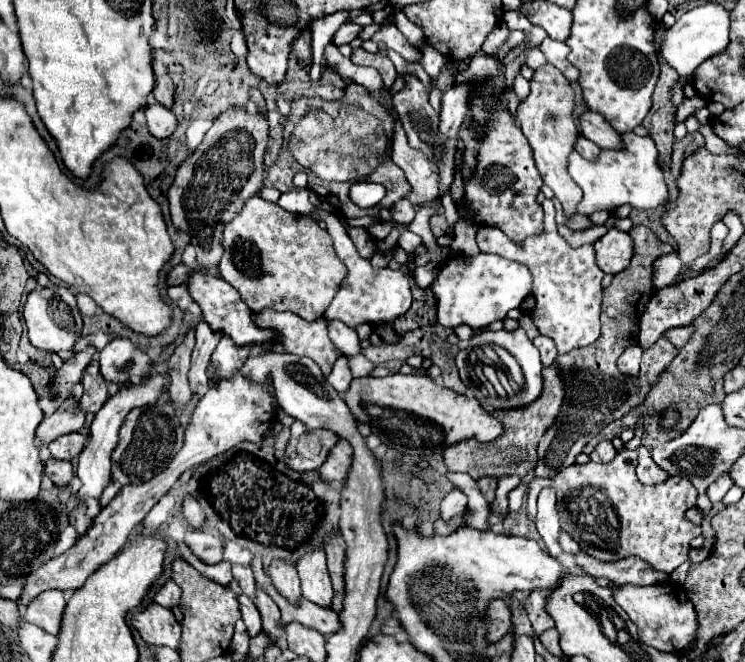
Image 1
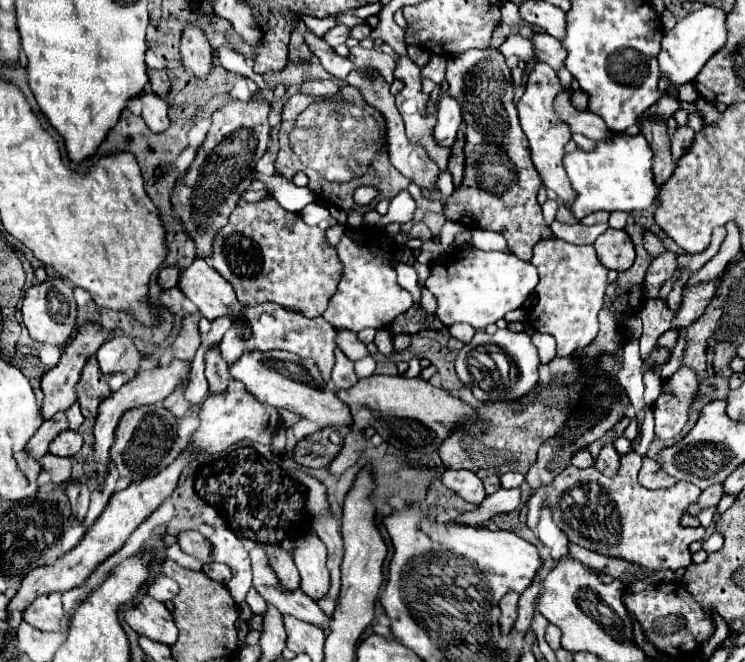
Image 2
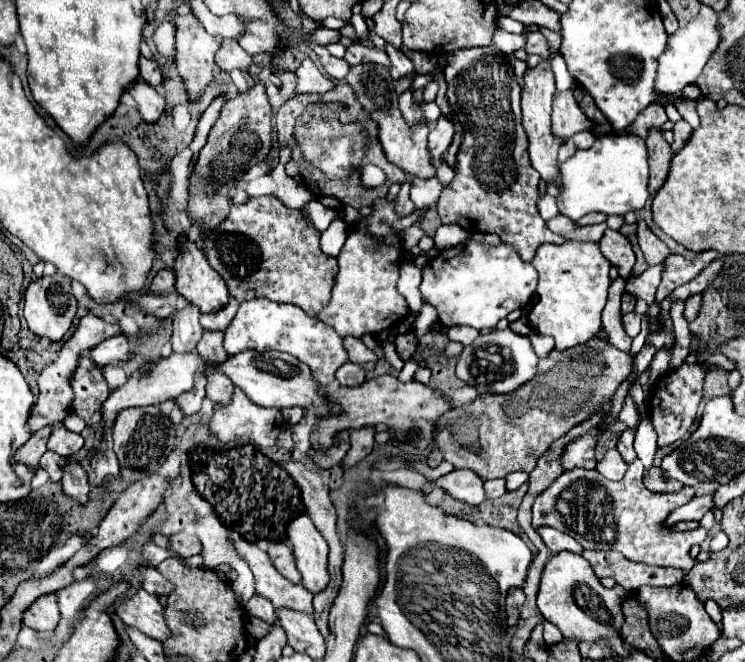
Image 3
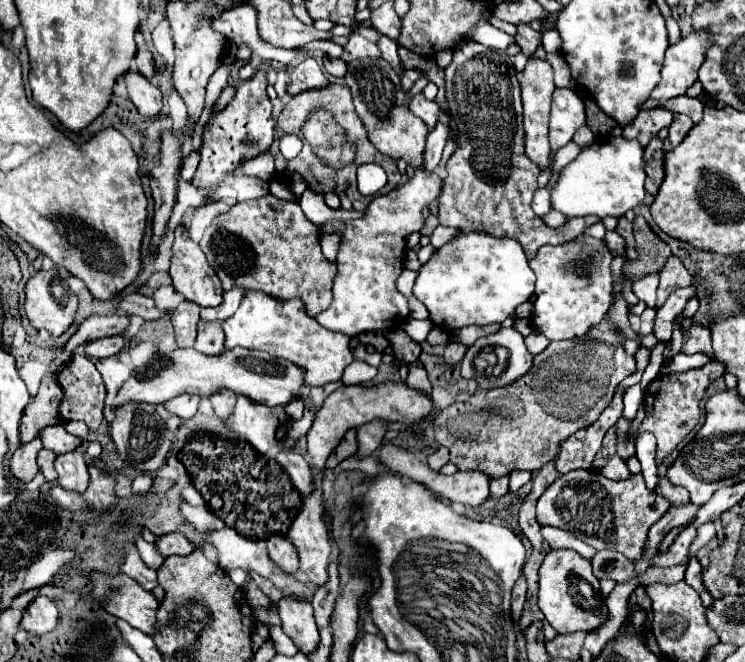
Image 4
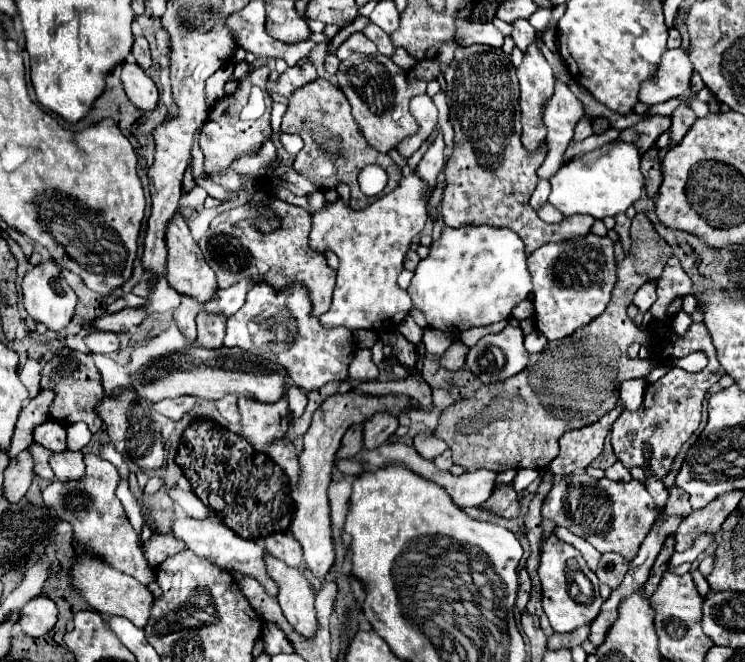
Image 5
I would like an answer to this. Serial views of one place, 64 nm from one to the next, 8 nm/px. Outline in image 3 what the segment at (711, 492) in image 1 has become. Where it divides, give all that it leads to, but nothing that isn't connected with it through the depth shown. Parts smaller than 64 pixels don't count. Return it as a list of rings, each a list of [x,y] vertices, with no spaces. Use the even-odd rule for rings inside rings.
[[[700,496],[700,498],[692,498],[690,502],[678,506],[676,510],[672,510],[666,520],[664,520],[664,528],[674,526],[676,522],[684,522],[684,520],[700,520],[712,506],[712,496]]]

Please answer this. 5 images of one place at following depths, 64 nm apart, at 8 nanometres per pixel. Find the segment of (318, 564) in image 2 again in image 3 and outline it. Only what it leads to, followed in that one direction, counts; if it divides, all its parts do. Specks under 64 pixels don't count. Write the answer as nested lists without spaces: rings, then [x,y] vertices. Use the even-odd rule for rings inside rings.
[[[308,514],[298,516],[288,526],[288,538],[294,546],[294,556],[298,570],[302,574],[302,584],[312,592],[322,592],[328,578],[328,544],[324,536],[318,532]]]

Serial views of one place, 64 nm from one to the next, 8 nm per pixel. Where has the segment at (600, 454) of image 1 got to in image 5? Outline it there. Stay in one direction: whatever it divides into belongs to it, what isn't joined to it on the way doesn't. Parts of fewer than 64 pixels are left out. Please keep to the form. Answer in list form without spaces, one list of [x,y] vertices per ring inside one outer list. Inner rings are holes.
[[[616,462],[614,466],[610,466],[610,468],[606,470],[606,478],[608,478],[608,480],[614,480],[614,482],[630,482],[630,480],[632,480],[630,472],[628,472],[620,462]]]

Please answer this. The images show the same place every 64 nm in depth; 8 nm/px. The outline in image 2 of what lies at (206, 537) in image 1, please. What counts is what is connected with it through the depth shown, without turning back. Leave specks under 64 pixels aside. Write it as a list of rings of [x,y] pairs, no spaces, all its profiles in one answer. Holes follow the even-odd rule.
[[[194,530],[180,532],[176,536],[176,542],[182,548],[182,552],[186,552],[186,554],[190,554],[190,556],[202,560],[202,562],[210,562],[212,560],[210,558],[210,544],[206,542],[206,538],[200,532],[194,532]]]

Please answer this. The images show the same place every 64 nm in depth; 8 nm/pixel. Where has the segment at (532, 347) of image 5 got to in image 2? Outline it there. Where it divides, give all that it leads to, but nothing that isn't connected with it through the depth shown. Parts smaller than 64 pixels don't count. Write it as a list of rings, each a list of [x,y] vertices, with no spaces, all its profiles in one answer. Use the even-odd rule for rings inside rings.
[[[534,332],[534,334],[532,334],[532,342],[534,342],[534,346],[538,348],[540,362],[550,362],[550,360],[556,356],[556,342],[554,342],[554,338],[550,338],[550,336],[546,336],[546,334]]]

